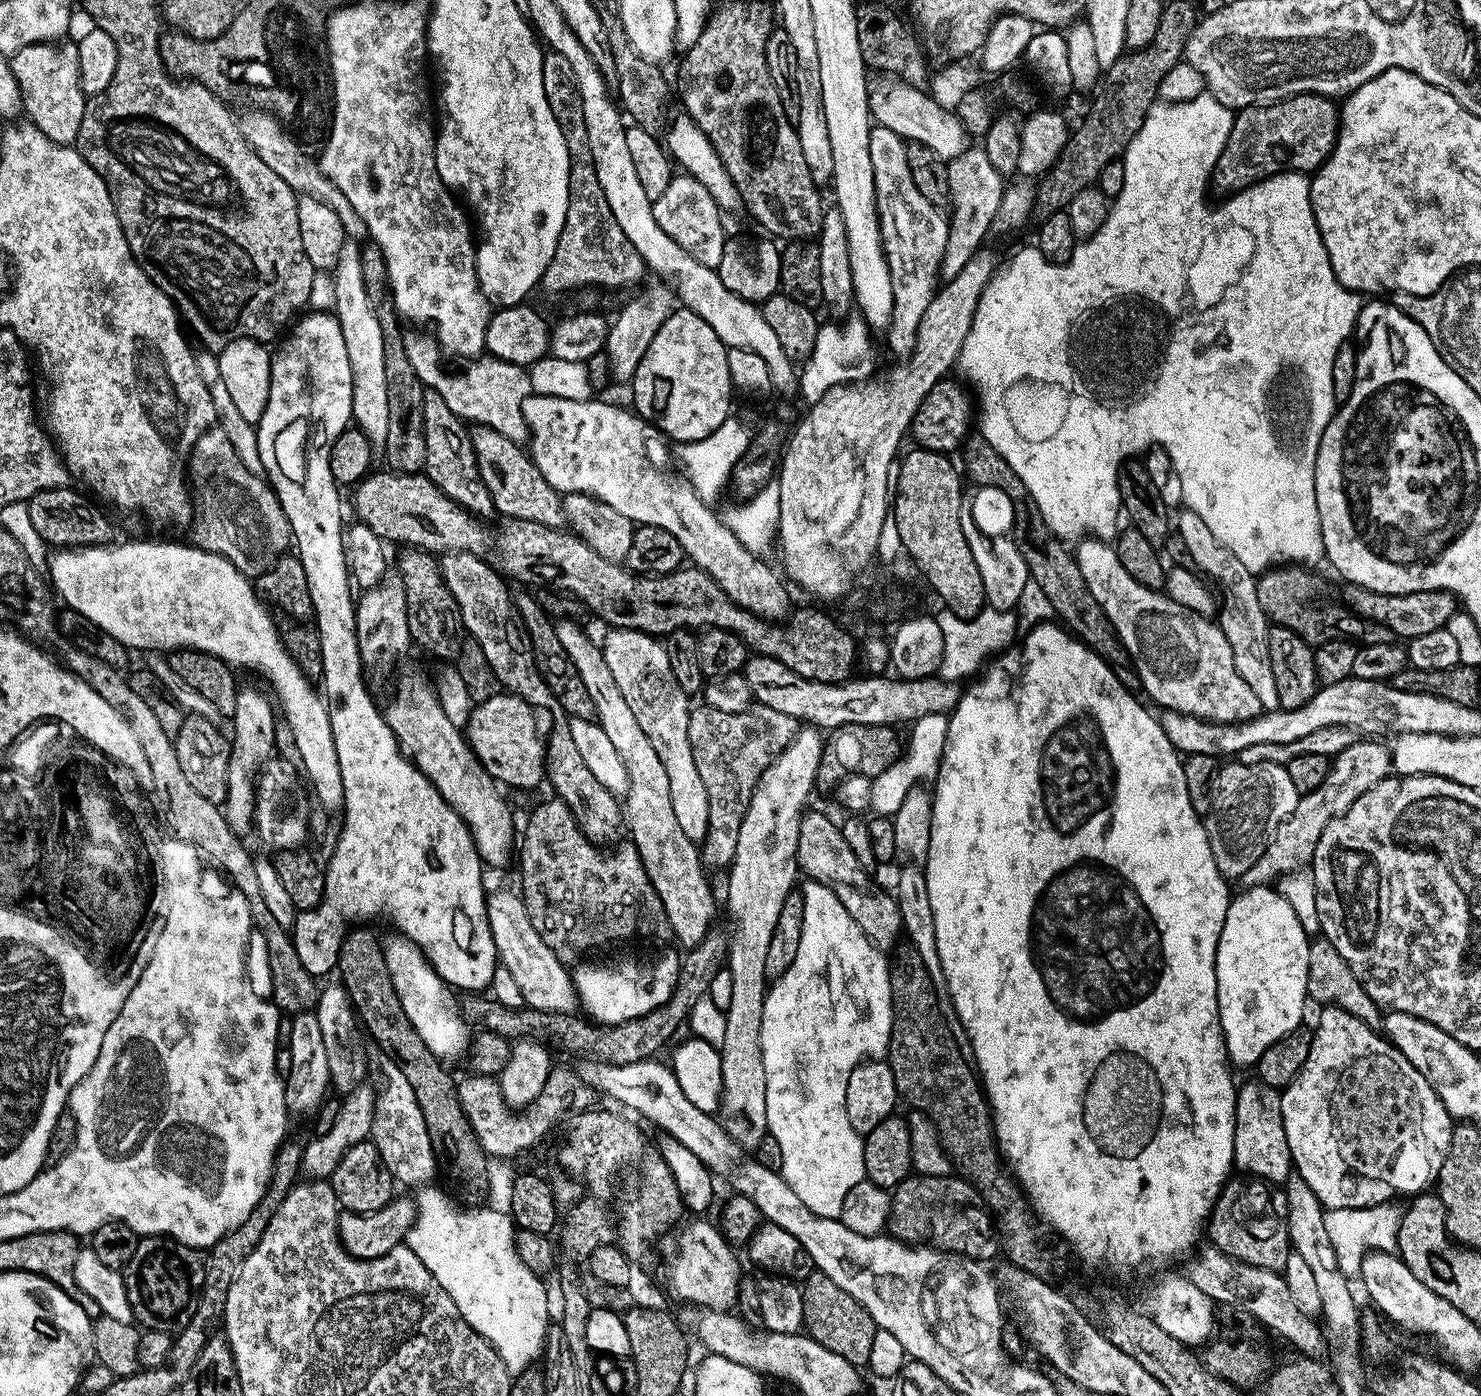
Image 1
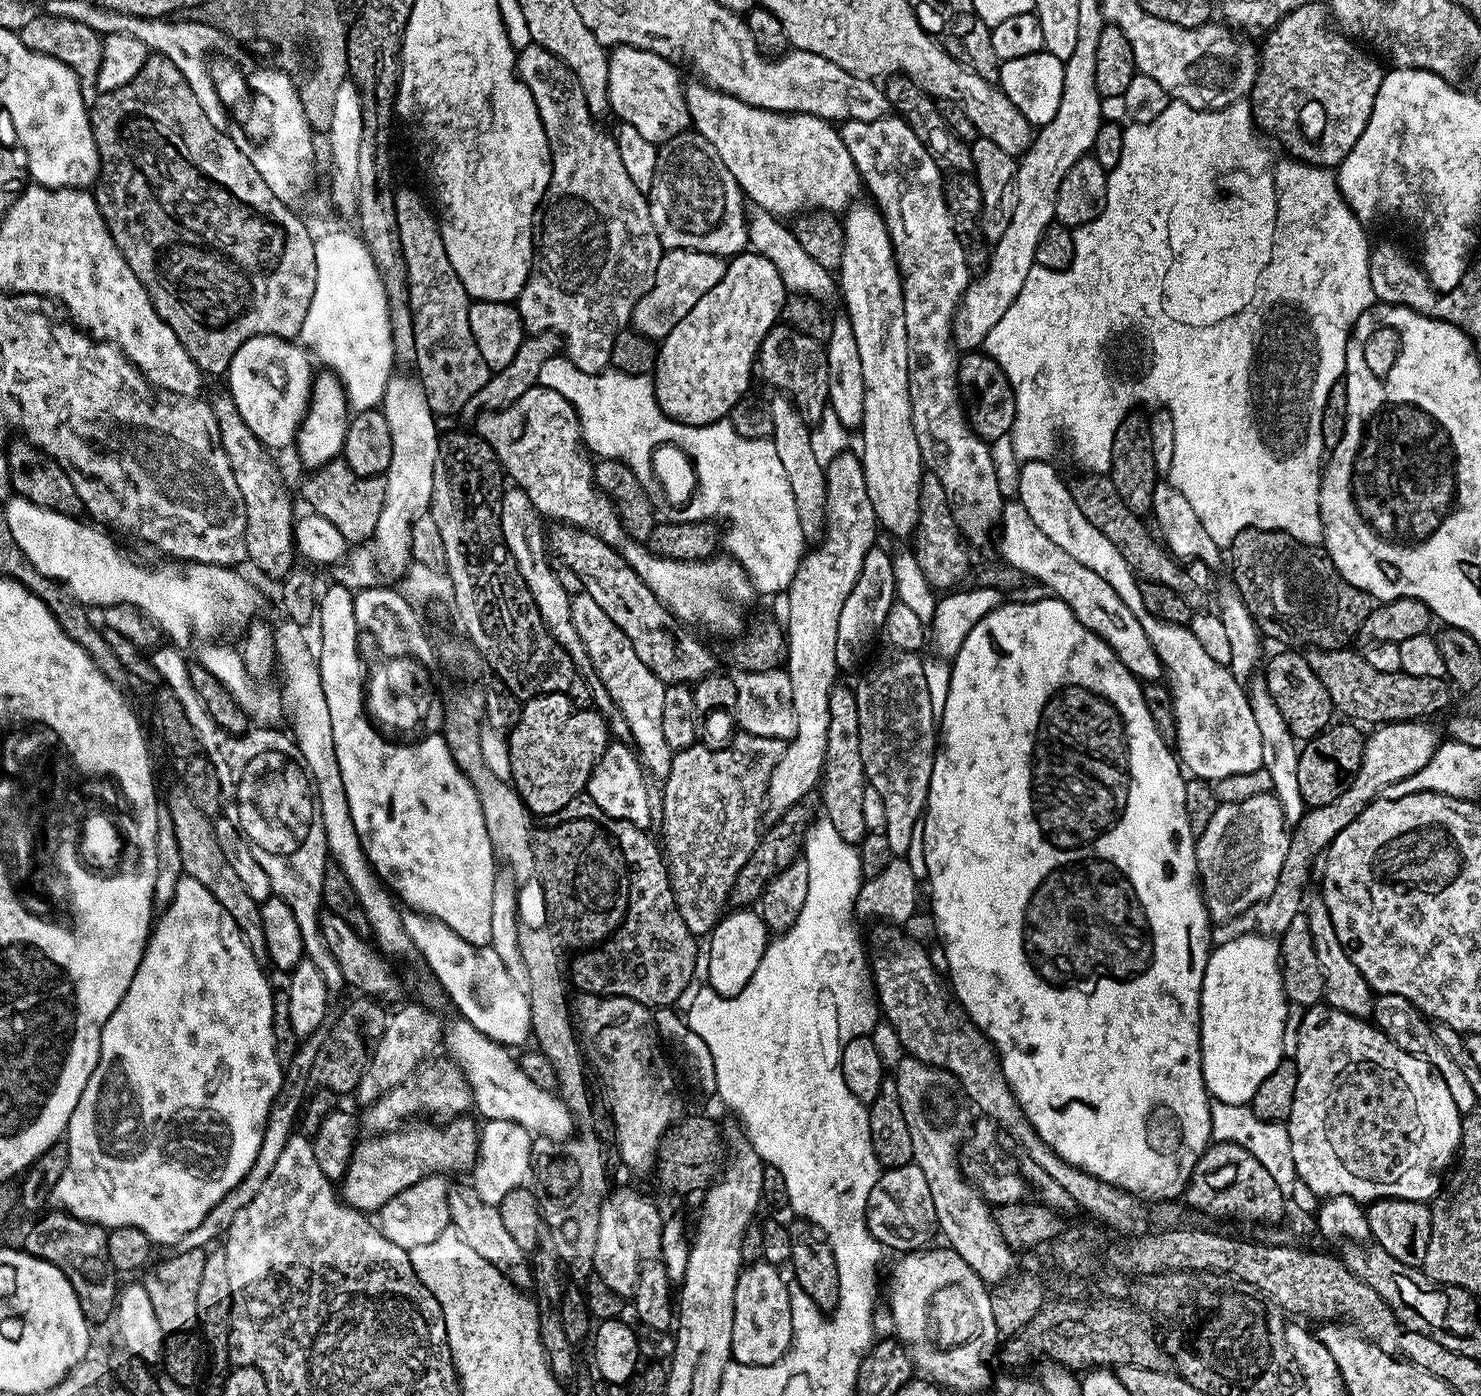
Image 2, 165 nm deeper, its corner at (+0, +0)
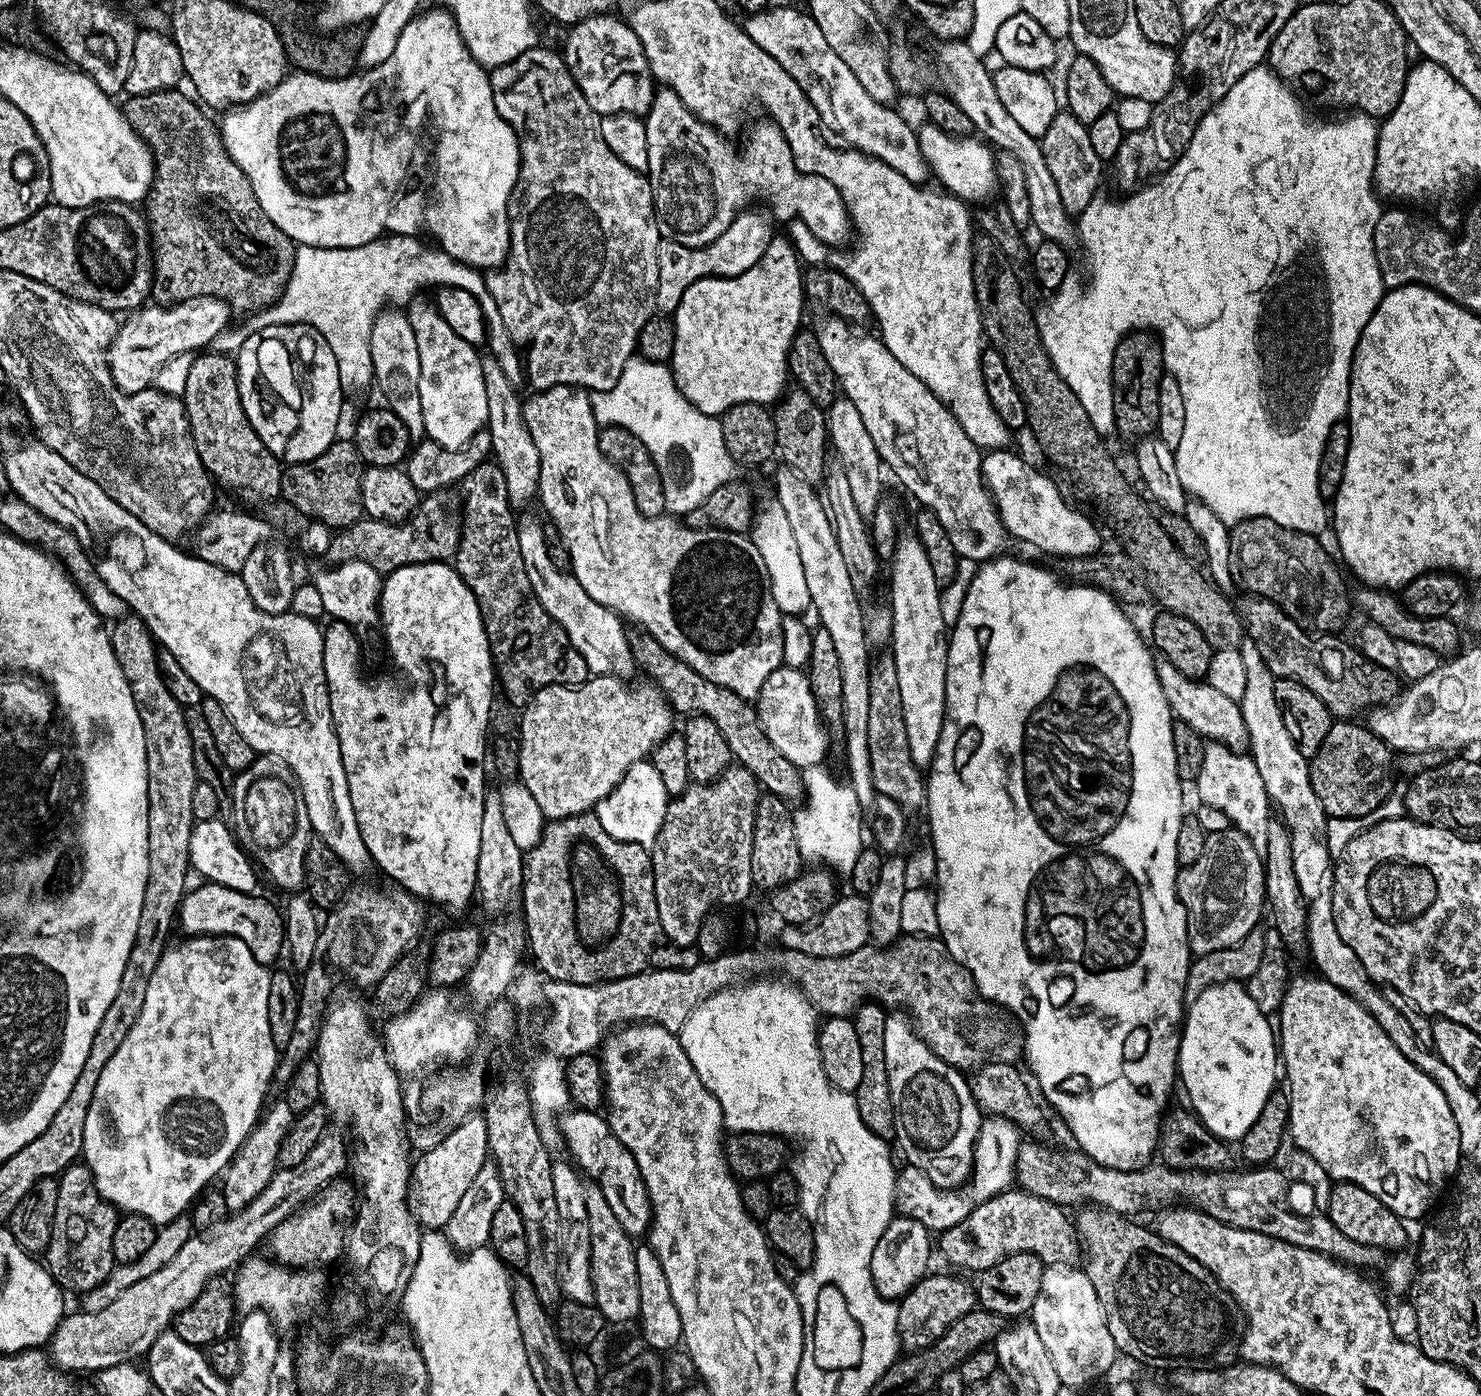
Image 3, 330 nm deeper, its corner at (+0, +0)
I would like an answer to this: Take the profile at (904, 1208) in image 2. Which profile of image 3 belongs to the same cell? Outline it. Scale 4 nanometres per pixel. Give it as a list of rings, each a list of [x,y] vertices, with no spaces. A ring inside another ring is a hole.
[[[1000,1116],[985,1119],[976,1139],[976,1159],[967,1184],[958,1188],[939,1188],[934,1182],[930,1182],[930,1178],[926,1178],[926,1174],[922,1174],[922,1170],[905,1167],[905,1172],[903,1169],[896,1177],[895,1211],[907,1219],[922,1222],[932,1234],[950,1230],[950,1226],[958,1226],[958,1222],[962,1222],[982,1202],[1013,1187],[1021,1143],[1022,1132],[1016,1125]]]

